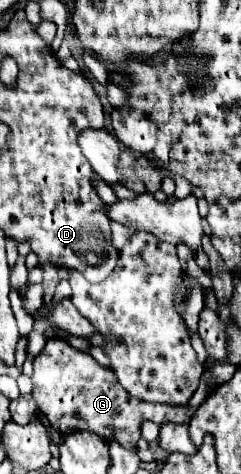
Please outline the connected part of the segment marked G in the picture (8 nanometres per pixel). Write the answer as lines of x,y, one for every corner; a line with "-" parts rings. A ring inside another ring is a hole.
50,339
42,353
36,355
32,383
32,395
38,403
38,409
44,413
52,429
60,433
90,429
104,439
110,439
114,435
128,449
136,449
142,421
150,419
162,425
168,421
190,421
192,417
192,411
188,411
186,405
172,407
130,397
130,393
126,393
122,385
118,385
112,369
102,367
90,353
82,353
62,339

